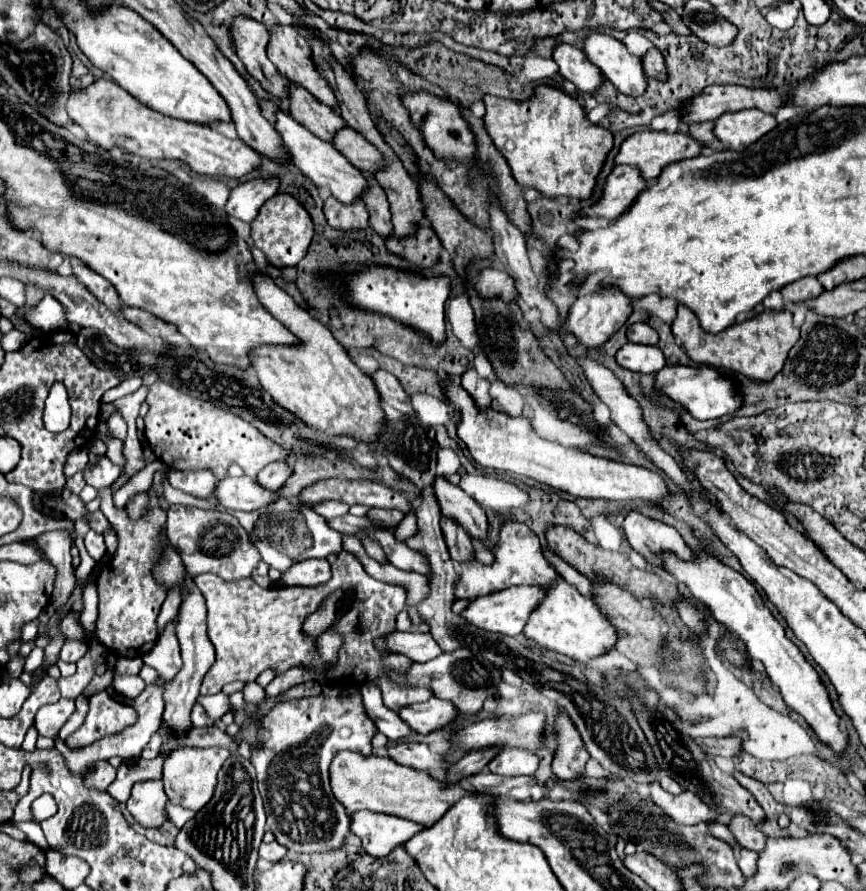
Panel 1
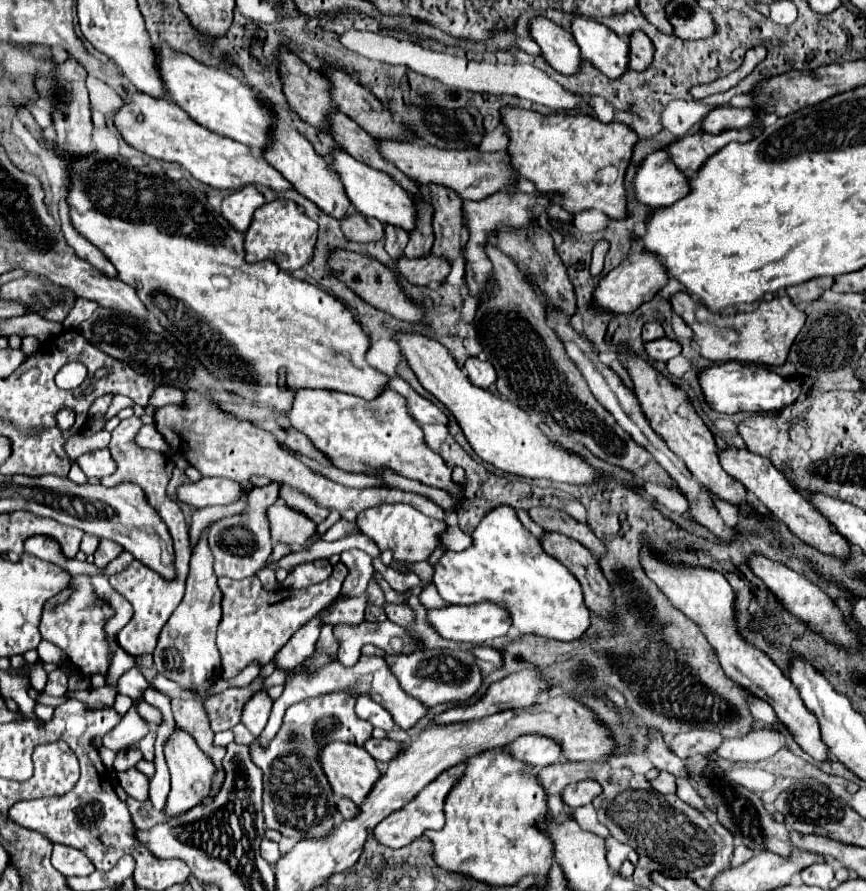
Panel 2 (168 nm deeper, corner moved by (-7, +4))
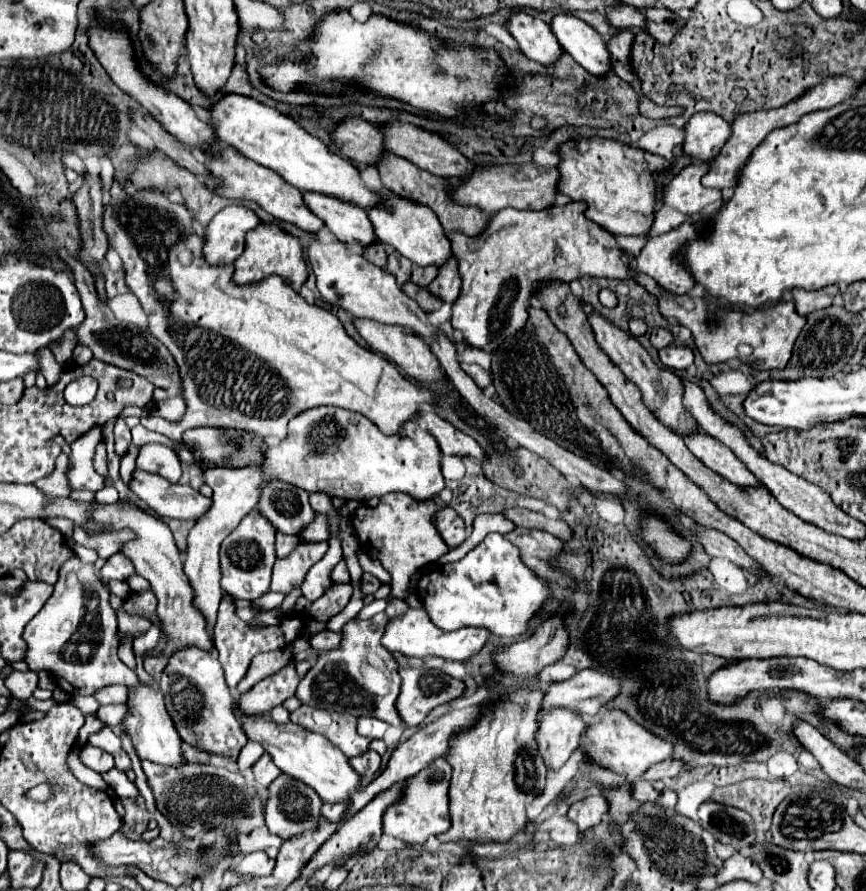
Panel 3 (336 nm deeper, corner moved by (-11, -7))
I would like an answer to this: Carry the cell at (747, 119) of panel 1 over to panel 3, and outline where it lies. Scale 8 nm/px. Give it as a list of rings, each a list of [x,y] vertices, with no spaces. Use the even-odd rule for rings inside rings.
[[[695,113],[685,125],[687,137],[683,151],[701,161],[711,159],[721,151],[723,143],[731,137],[731,123],[717,113]]]

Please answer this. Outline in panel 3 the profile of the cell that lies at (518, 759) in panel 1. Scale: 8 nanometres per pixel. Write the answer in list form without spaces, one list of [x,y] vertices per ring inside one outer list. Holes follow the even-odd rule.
[[[555,707],[553,711],[545,711],[541,723],[539,723],[539,729],[535,733],[537,737],[537,751],[543,759],[543,763],[549,767],[549,769],[561,769],[563,763],[569,759],[569,755],[581,745],[581,735],[585,731],[585,723],[577,717],[577,713],[573,711],[565,711],[565,709],[559,709]]]

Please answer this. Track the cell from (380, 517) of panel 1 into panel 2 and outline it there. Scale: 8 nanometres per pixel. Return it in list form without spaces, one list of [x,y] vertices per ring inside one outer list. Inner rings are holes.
[[[379,504],[375,508],[367,508],[357,516],[357,526],[379,546],[379,550],[391,550],[393,560],[401,564],[427,560],[439,546],[439,534],[447,528],[445,522],[429,518],[409,504]]]

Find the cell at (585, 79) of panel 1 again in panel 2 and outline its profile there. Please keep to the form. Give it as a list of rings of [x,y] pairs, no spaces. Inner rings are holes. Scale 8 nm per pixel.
[[[535,16],[529,20],[529,34],[539,44],[541,56],[561,74],[575,74],[579,70],[579,48],[571,32],[555,22]]]

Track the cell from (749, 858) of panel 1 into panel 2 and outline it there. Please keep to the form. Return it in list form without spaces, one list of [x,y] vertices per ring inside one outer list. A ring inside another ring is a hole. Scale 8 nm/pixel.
[[[737,846],[733,852],[733,858],[731,858],[731,866],[739,866],[739,864],[747,862],[749,858],[753,858],[753,850],[749,850],[745,846]]]

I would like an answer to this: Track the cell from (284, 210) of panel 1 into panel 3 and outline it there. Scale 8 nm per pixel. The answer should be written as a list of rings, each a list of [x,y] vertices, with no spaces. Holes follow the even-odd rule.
[[[259,223],[255,229],[249,231],[245,251],[235,261],[233,281],[241,283],[241,285],[243,283],[255,283],[255,281],[261,281],[261,279],[265,279],[267,275],[273,275],[273,273],[281,275],[295,291],[299,291],[299,287],[307,281],[307,275],[309,275],[299,237],[287,233],[285,229],[281,229],[275,223]]]

